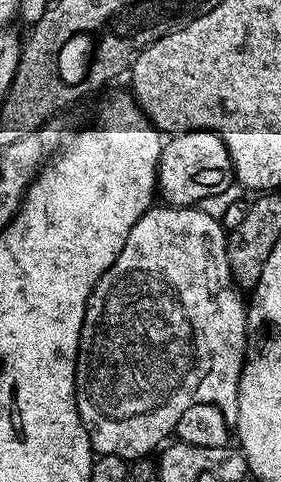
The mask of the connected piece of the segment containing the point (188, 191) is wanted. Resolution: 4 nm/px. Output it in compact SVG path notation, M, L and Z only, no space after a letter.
M180 132L164 141L157 167L159 196L174 208L192 208L201 199L220 194L235 183L227 146L213 132Z

